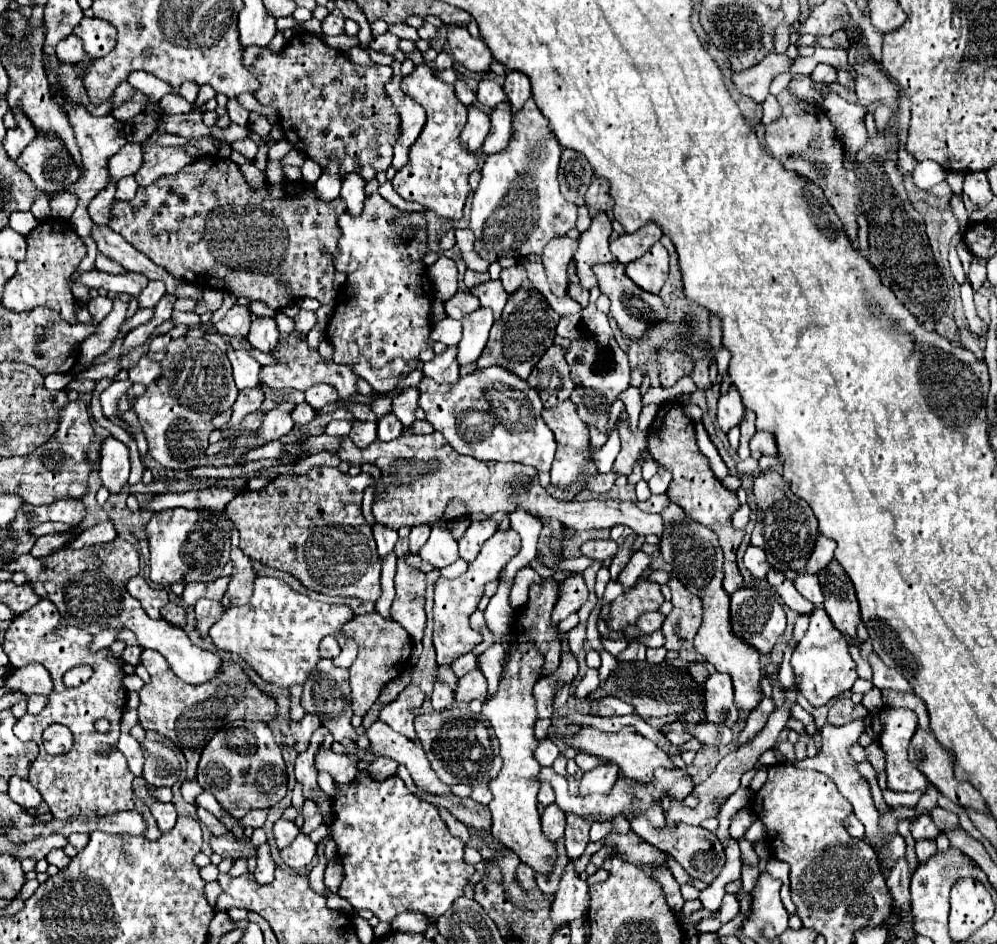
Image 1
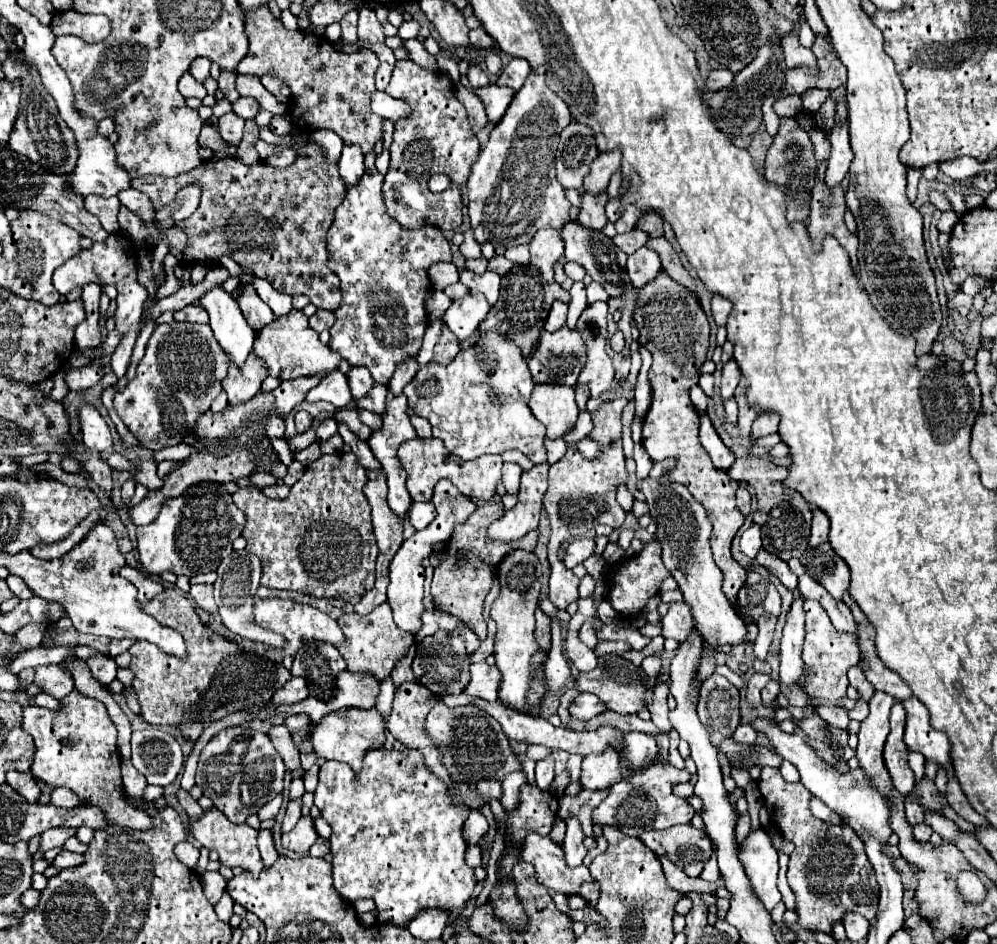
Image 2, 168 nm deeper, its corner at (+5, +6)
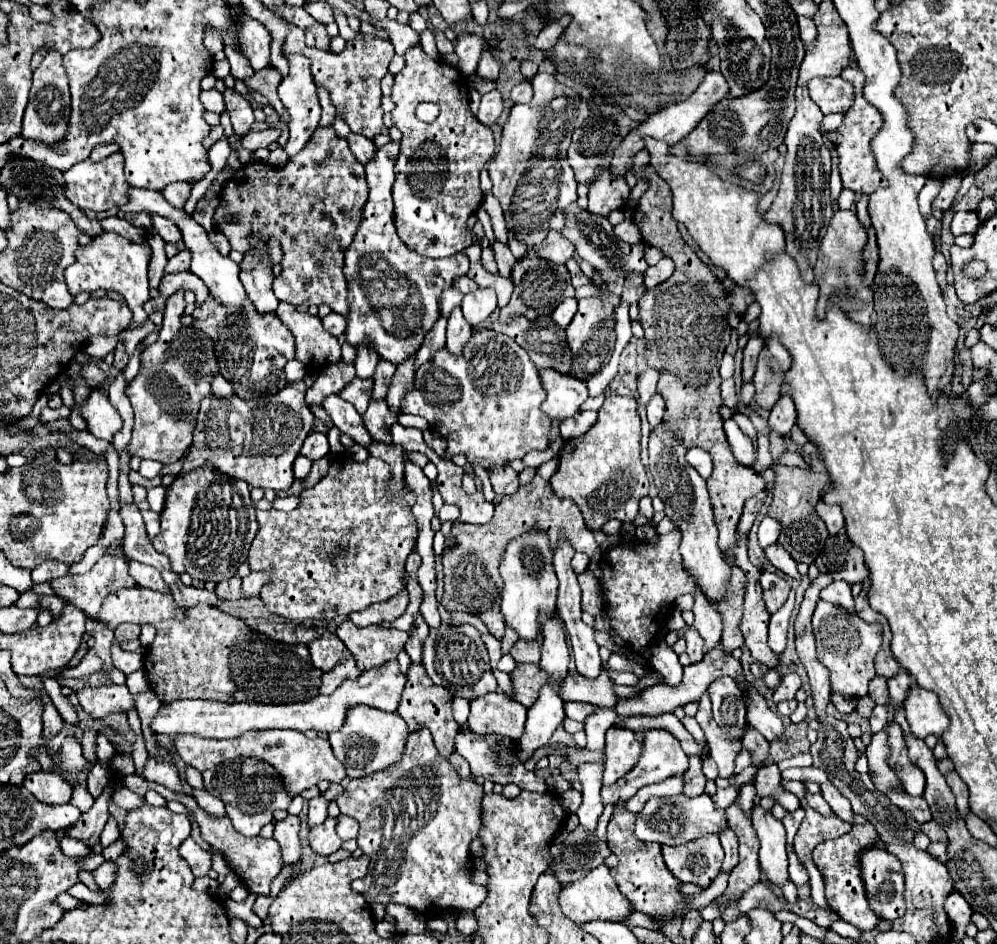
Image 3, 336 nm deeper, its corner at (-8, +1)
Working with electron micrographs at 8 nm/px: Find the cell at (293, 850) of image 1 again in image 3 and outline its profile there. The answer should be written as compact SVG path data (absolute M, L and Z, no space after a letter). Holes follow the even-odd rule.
M327 818L323 824L311 828L309 844L311 844L315 854L329 856L329 854L333 854L333 852L337 852L341 848L343 840L337 836L335 826L337 826L337 818Z

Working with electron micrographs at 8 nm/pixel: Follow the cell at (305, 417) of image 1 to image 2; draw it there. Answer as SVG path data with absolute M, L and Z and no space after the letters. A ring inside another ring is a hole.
M296 411L296 413L294 413L294 421L296 421L296 431L302 433L302 431L306 431L306 429L310 427L312 415L306 413L306 411Z

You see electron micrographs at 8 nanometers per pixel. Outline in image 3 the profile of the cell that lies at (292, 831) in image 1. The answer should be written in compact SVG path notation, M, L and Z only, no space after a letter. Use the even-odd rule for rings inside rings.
M323 796L309 800L309 826L317 826L317 824L323 824L323 820L327 820L327 816L329 816L327 804L329 804L329 800L325 800Z

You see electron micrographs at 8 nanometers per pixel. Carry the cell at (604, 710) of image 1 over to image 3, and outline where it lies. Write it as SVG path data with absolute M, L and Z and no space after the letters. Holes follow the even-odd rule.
M565 702L565 714L573 720L585 722L585 718L595 710L595 706L585 704L585 702Z

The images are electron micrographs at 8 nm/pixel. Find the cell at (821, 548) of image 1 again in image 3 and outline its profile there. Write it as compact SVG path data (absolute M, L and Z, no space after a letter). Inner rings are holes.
M819 500L815 512L827 524L829 536L835 536L835 534L839 534L839 530L845 528L845 518L843 518L843 512L837 504L825 504L823 500Z

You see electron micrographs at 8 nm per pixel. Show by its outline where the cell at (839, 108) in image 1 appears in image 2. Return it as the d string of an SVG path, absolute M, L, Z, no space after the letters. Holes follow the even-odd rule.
M798 25L782 39L782 51L784 51L784 63L786 69L798 69L808 67L812 75L818 75L818 65L814 59L814 53L810 49L800 47L798 43Z

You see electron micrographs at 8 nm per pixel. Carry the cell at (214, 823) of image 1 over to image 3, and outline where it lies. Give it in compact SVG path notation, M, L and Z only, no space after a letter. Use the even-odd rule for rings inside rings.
M149 756L147 762L145 762L145 766L143 766L143 776L147 780L151 780L151 782L157 782L157 784L167 786L169 790L183 792L179 774L177 774L175 766L171 766L167 760L155 760L155 758Z

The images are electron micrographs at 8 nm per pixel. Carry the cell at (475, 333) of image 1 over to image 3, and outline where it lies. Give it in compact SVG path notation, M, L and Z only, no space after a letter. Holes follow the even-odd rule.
M477 288L471 294L465 294L463 298L463 314L471 326L477 326L479 322L485 322L491 312L497 308L497 296L489 288Z

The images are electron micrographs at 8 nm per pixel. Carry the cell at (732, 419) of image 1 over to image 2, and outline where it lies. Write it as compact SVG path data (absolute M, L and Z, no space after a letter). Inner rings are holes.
M728 361L722 369L722 381L720 381L720 397L722 401L728 401L734 397L734 389L740 383L740 371L734 361Z

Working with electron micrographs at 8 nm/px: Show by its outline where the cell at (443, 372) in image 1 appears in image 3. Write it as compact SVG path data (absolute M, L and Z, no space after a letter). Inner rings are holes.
M455 306L449 316L449 326L447 326L447 348L453 354L459 354L463 350L463 346L467 344L467 340L471 338L471 332L473 332L473 328L463 318L461 306Z

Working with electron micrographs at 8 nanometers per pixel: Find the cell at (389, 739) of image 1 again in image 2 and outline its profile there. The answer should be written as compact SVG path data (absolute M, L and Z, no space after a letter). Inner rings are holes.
M350 707L350 709L340 711L340 713L330 713L322 721L318 721L312 735L310 735L310 741L312 741L314 753L318 757L342 761L342 763L348 763L352 767L352 771L360 771L366 751L380 749L386 741L384 721L382 721L380 713L374 707L372 709Z

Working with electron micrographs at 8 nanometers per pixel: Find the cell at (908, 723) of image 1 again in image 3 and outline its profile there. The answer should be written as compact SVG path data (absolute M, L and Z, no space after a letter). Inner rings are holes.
M895 722L889 724L887 736L891 744L891 768L895 768L895 774L899 776L907 794L921 796L925 790L925 776L921 768L915 768L915 764L911 764L911 760L907 758L907 746L903 740L901 726Z

